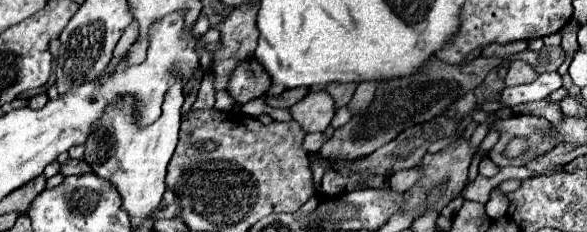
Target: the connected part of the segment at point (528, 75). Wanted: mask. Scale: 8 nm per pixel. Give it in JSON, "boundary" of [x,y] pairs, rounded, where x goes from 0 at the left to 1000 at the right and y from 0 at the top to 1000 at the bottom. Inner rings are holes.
{"boundary":[[[877,259],[877,267],[871,267],[871,284],[867,284],[860,362],[864,362],[864,371],[884,371],[884,362],[901,362],[901,353],[908,353],[911,336],[915,336],[915,310],[911,310],[901,276],[894,276],[894,267],[888,267],[888,259]]]}

